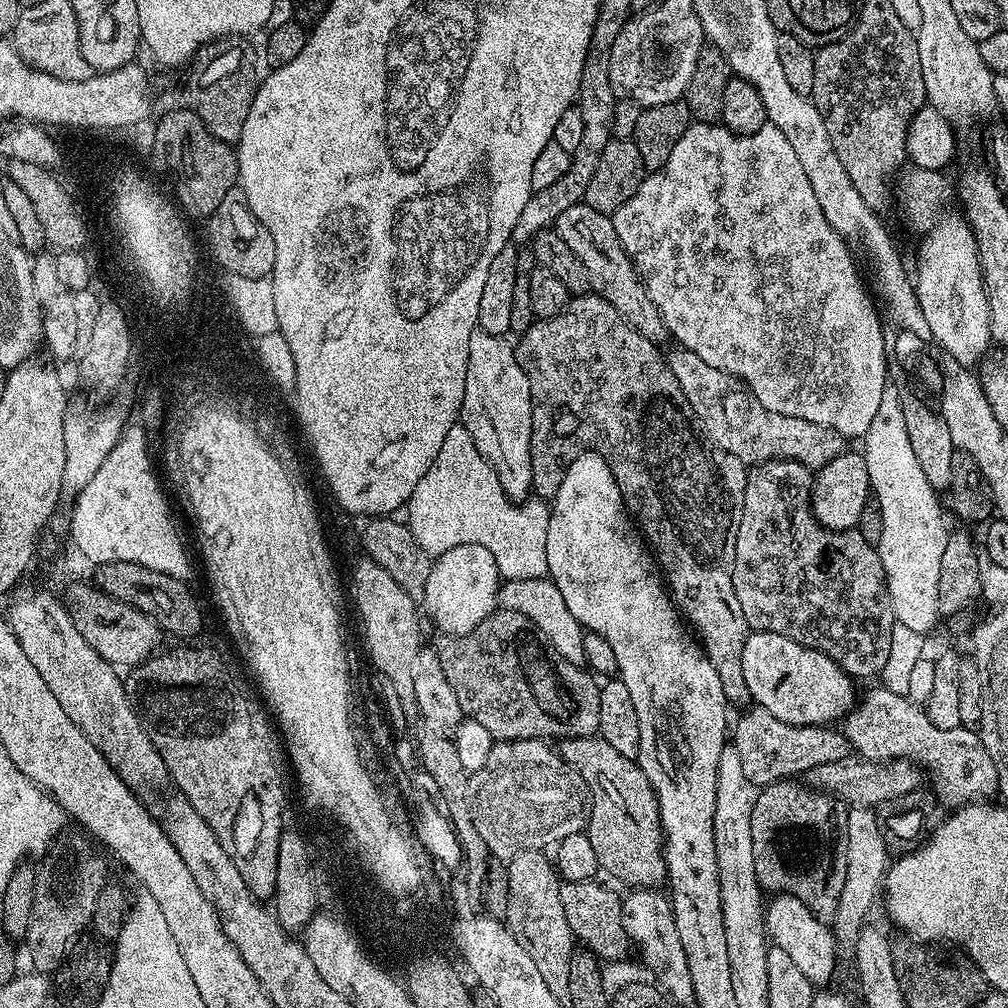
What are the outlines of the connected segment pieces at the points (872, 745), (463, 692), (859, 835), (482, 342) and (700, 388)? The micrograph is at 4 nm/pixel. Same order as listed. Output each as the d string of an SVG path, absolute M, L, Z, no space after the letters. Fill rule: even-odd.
M876 686L865 700L863 697L844 717L842 731L851 749L863 759L881 762L911 760L927 775L929 772L936 787L936 796L948 810L984 802L997 795L1000 786L998 770L994 766L994 758L990 758L980 740L979 731L963 726L934 726L921 705L912 703L907 696L891 693L883 686Z
M500 608L478 622L478 626L470 630L470 634L444 638L441 641L438 651L442 671L450 681L450 686L454 686L458 706L462 706L467 719L486 726L493 741L547 738L549 741L559 742L599 733L600 684L597 677L581 665L566 662L566 658L562 658L562 654L558 654L558 650L554 650L554 646L550 646L541 636L530 618L522 618L522 614L514 610Z
M848 808L846 818L846 858L844 859L846 870L846 886L842 886L842 898L838 898L838 910L832 915L830 927L835 936L837 945L855 949L860 929L867 923L866 916L872 906L872 902L879 895L883 878L888 868L890 853L882 838L880 824L877 822L873 809Z
M478 326L474 334L470 334L470 358L466 366L466 390L460 407L459 423L474 438L474 446L490 462L490 466L498 474L502 482L502 490L513 502L523 502L533 495L532 471L530 470L530 434L532 433L532 399L530 398L530 382L516 361L516 349L507 344L504 336L495 336L483 332Z
M679 346L673 349L666 356L668 365L674 378L678 378L678 386L682 386L682 394L686 394L701 429L716 447L734 454L734 458L738 458L745 466L761 464L767 460L793 460L818 470L840 456L842 438L832 428L818 422L806 422L806 418L790 418L790 414L774 414L774 410L766 410L766 406L762 406L762 402L758 402L758 398L747 391L736 376L710 366L710 362L702 362L702 358L690 350Z

